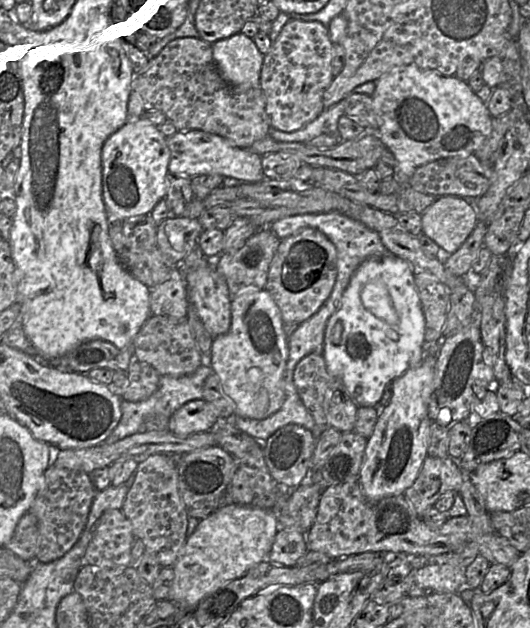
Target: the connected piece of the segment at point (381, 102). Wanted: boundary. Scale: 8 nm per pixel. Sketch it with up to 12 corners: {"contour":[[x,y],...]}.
{"contour":[[403,65],[376,80],[377,136],[415,170],[482,146],[492,117],[466,81]]}

